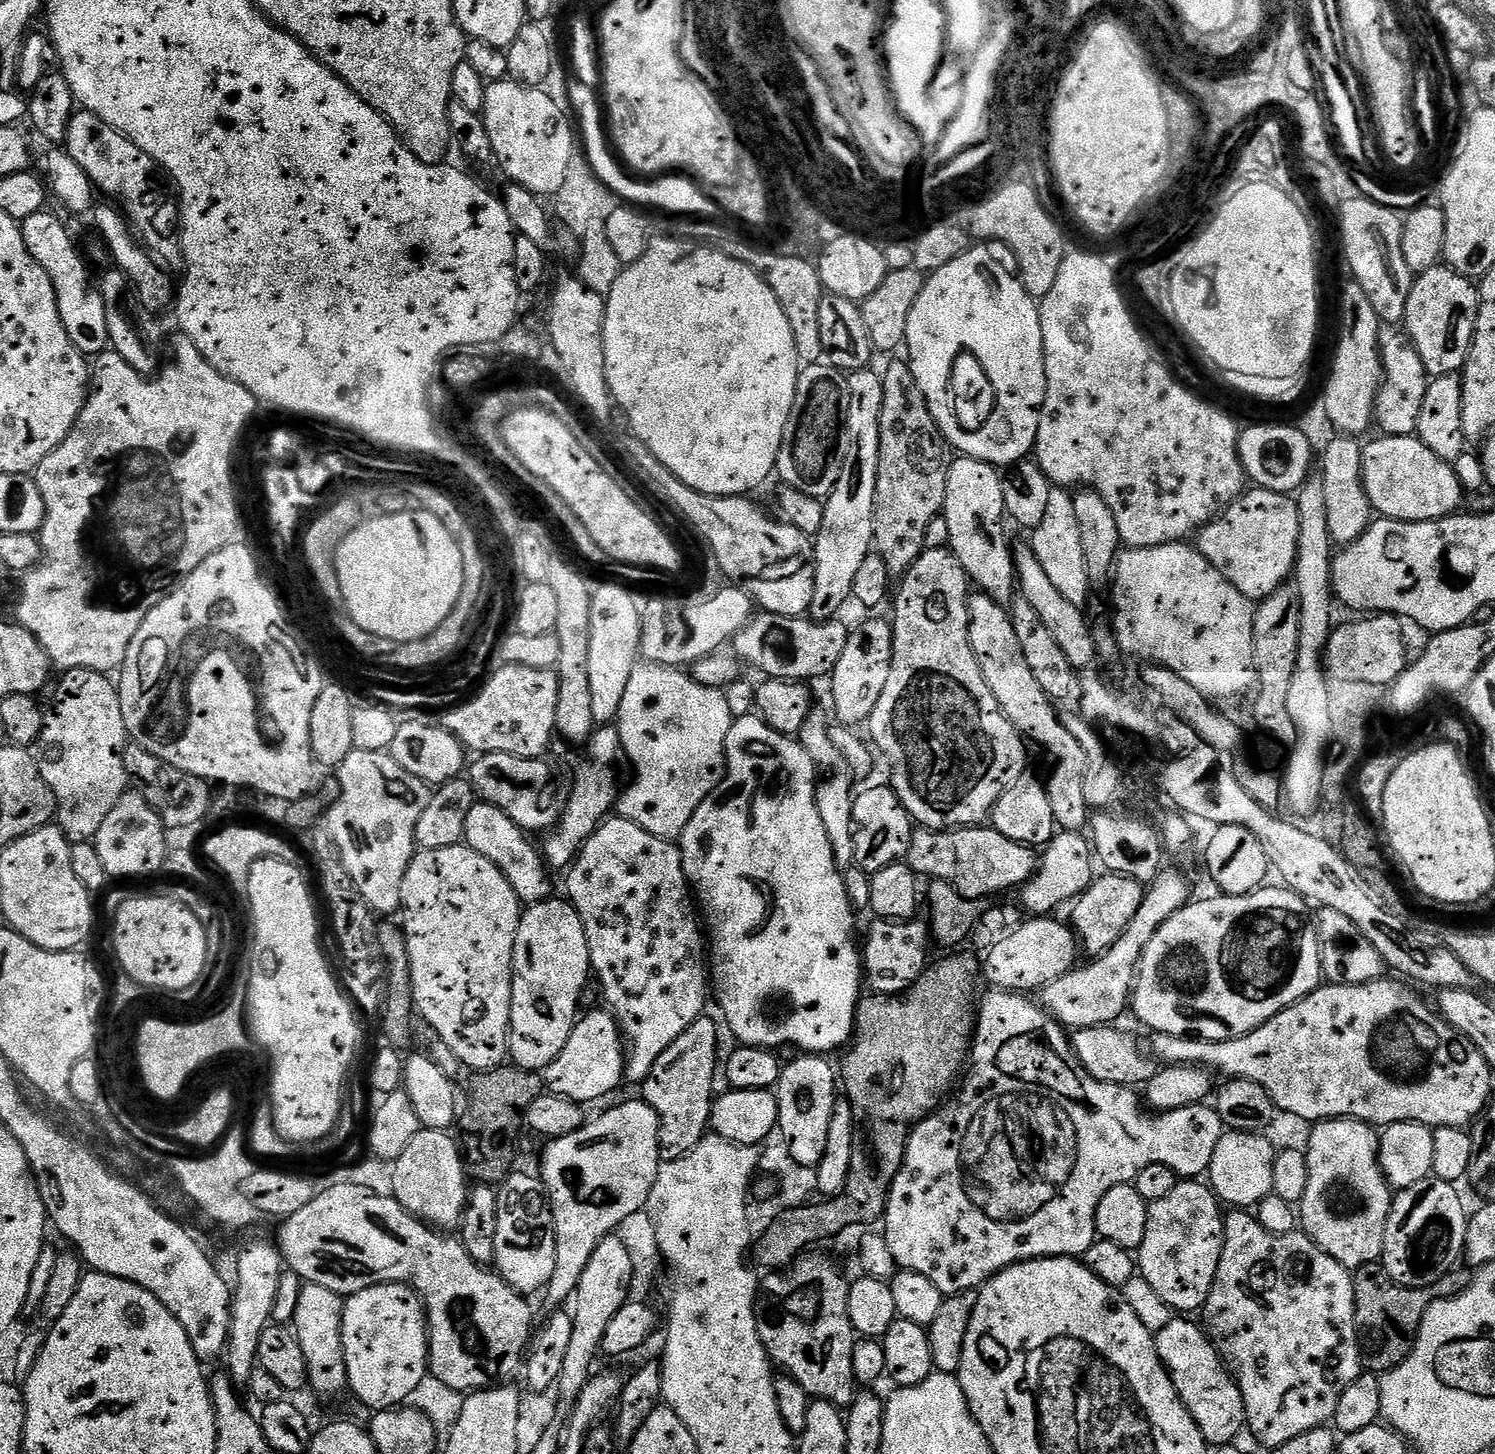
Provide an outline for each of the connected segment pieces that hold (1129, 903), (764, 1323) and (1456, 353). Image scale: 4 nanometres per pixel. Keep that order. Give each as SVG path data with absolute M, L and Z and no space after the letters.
M1115 874L1097 875L1089 884L1088 889L1071 905L1072 920L1071 927L1074 929L1079 943L1089 952L1089 957L1101 956L1130 926L1130 918L1138 914L1138 906L1144 901L1145 885L1139 884L1129 876L1117 876Z
M804 1254L783 1270L773 1271L763 1277L756 1297L756 1321L758 1334L762 1338L768 1358L773 1365L785 1368L787 1375L796 1380L809 1397L828 1400L837 1408L844 1410L856 1399L858 1385L854 1374L854 1346L857 1335L852 1331L848 1313L849 1277L840 1273L840 1268L824 1256Z
M1437 266L1419 273L1413 279L1402 324L1408 327L1405 328L1406 335L1414 342L1429 377L1450 376L1463 369L1476 333L1479 309L1477 285L1453 268Z

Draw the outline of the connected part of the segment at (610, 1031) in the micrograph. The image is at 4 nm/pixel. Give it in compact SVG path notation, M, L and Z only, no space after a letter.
M607 1010L588 1012L585 1016L583 1013L573 1026L566 1046L562 1046L562 1054L544 1069L542 1079L551 1095L570 1098L581 1106L610 1095L620 1083L625 1083L626 1041L615 1016Z

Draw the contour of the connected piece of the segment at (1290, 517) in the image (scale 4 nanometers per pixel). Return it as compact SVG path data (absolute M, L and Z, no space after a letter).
M1249 487L1233 504L1200 529L1194 540L1195 547L1215 566L1246 599L1259 602L1274 594L1278 586L1289 583L1296 567L1298 554L1298 506L1291 495Z

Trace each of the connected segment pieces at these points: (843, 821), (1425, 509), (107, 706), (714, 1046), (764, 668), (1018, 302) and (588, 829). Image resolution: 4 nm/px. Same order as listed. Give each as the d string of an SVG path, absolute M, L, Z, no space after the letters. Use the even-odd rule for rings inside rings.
M813 706L806 722L802 722L798 739L802 750L806 750L806 754L810 754L810 758L816 764L817 773L823 777L816 785L818 818L822 818L822 826L826 826L826 838L830 838L837 868L847 870L854 864L854 793L858 788L858 777L854 770L850 770L850 762L846 762L842 750L836 749L834 742L830 742L832 724L829 709L825 708Z
M1381 435L1380 440L1372 440L1369 444L1365 443L1363 445L1364 457L1362 458L1362 482L1364 483L1364 489L1366 494L1370 498L1373 509L1381 517L1387 518L1389 520L1408 520L1410 522L1426 522L1427 520L1441 520L1447 516L1455 516L1461 511L1460 503L1464 500L1464 488L1460 485L1460 480L1456 477L1456 472L1451 463L1442 458L1438 458L1438 454L1434 454L1434 450L1430 450L1425 444L1420 441L1420 437L1415 436L1386 436Z
M69 668L63 673L60 685L56 688L56 697L44 713L42 734L37 738L34 751L38 770L46 778L46 786L54 790L58 809L58 826L64 831L72 844L87 844L95 841L102 822L110 815L110 810L118 806L118 798L129 791L130 781L124 765L124 750L129 743L128 731L122 718L120 693L117 685L112 684L107 675L89 668Z
M705 1014L699 1016L694 1022L690 1022L690 1026L686 1026L686 1030L682 1030L682 1034L678 1034L678 1038L674 1038L674 1042L670 1042L670 1046L666 1046L666 1050L662 1050L658 1062L654 1062L654 1070L645 1078L642 1085L643 1099L654 1102L660 1119L661 1161L682 1158L690 1150L694 1150L694 1146L698 1146L698 1142L704 1139L709 1131L714 1099L712 1087L716 1084L716 1076L718 1080L716 1055L720 1052L720 1032L716 1029L716 1024L710 1016Z
M760 610L734 638L734 652L747 667L749 664L774 680L813 682L819 676L828 678L846 651L850 628L842 621L840 618L818 621L804 616L777 616Z
M970 246L954 262L946 262L936 272L925 279L922 294L918 294L918 302L914 302L914 310L910 310L910 322L906 326L906 362L912 367L914 378L922 389L929 389L928 378L934 378L934 388L940 384L944 388L944 376L948 376L948 364L952 364L952 356L960 352L960 344L964 348L973 348L975 361L986 362L992 368L987 375L987 382L995 382L996 388L992 396L1000 399L1000 408L996 408L996 416L992 416L992 424L975 436L970 431L968 449L963 455L980 459L984 463L1002 466L1002 464L1019 465L1034 448L1034 404L1032 408L1032 363L1043 361L1042 322L1040 321L1040 305L1031 294L1024 289L1023 279L1019 275L1011 276L1005 266L991 252L988 246ZM928 360L934 376L928 376Z
M612 726L597 727L586 745L586 751L588 760L582 761L576 768L576 781L572 788L570 784L570 795L564 812L560 815L560 823L543 837L542 855L553 869L556 867L564 870L571 865L580 854L581 844L596 833L596 829L604 823L618 800L616 772L612 769L612 763L615 762L616 755L619 757L622 752L619 731Z

